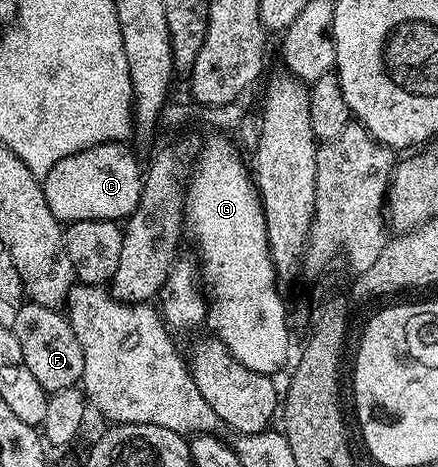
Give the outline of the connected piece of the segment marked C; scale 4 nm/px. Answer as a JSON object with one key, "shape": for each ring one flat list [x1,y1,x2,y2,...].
{"shape":[[126,142,102,143,96,147,85,149,81,153,73,153,73,157,65,157,57,163,45,176,42,176,45,201,49,201,49,209,53,209,53,217,66,225,77,221,89,221,90,219,126,220,137,209,137,203,141,201,143,189,144,168,139,159,127,148]]}

